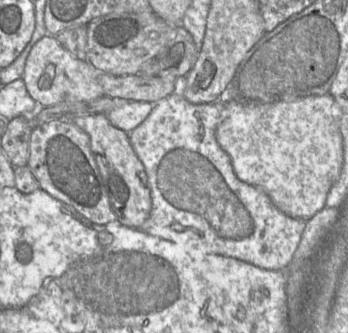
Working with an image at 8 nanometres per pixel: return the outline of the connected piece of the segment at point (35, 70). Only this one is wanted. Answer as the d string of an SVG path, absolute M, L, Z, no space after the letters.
M46 34L30 50L22 79L29 95L40 107L49 107L61 102L89 102L102 97L104 94L98 82L98 74L99 71L87 60L77 58L55 36Z

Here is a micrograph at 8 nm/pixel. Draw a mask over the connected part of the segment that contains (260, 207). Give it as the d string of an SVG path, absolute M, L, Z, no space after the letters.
M176 91L153 104L154 106L149 116L139 126L128 133L132 148L144 165L151 192L150 215L140 229L146 234L170 241L188 250L231 257L270 271L284 271L286 272L287 279L287 268L300 243L307 220L301 220L286 215L272 203L263 190L246 184L237 178L232 167L230 156L220 147L215 136L216 128L224 116L225 104L221 101L193 104L186 100L179 91Z

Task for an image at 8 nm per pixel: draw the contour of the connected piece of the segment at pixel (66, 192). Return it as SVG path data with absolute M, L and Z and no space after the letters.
M52 120L32 130L28 167L38 181L40 189L72 206L90 222L106 225L116 220L90 149L90 137L73 121Z

